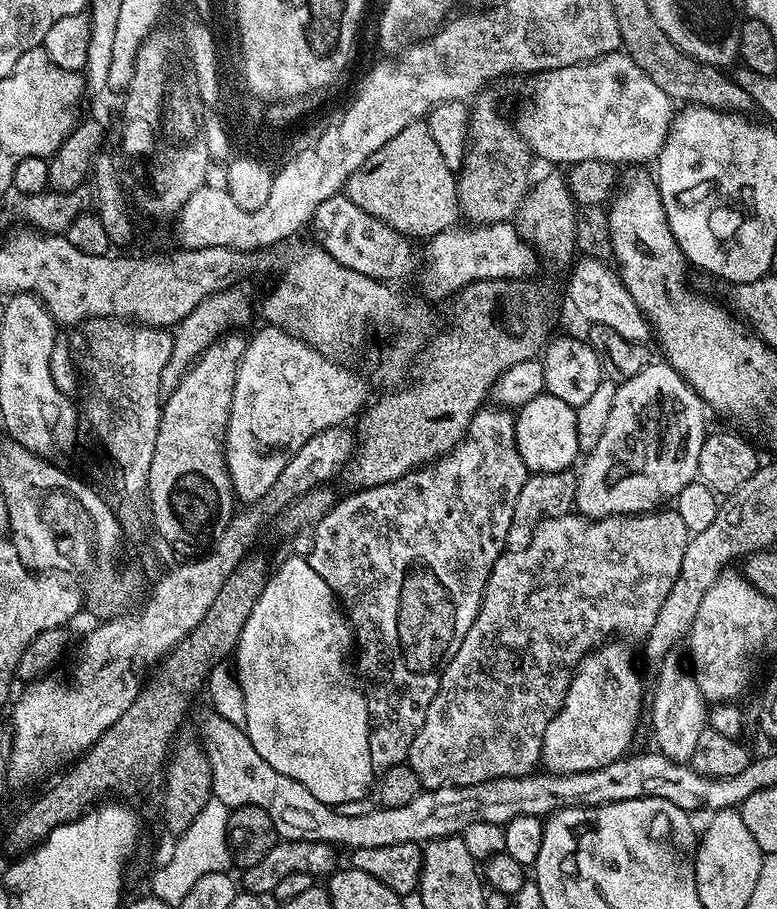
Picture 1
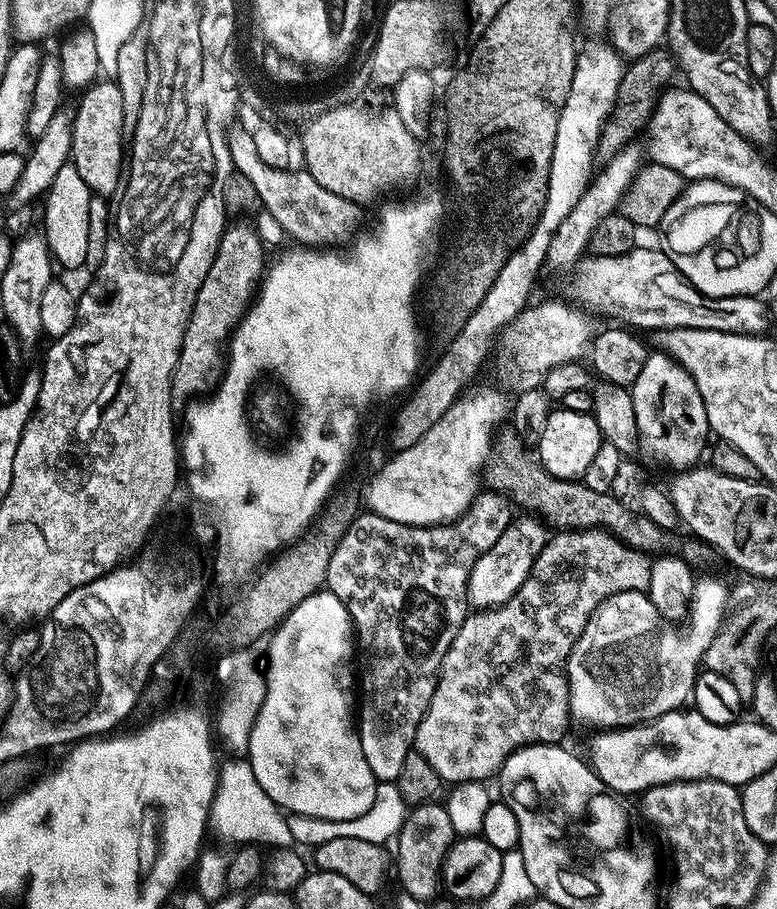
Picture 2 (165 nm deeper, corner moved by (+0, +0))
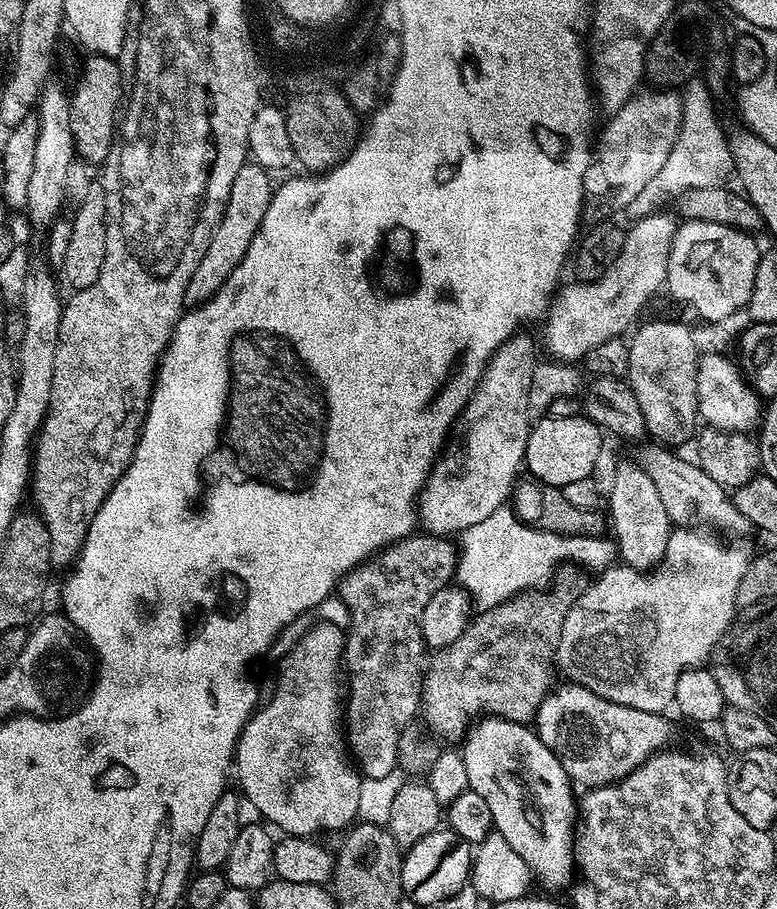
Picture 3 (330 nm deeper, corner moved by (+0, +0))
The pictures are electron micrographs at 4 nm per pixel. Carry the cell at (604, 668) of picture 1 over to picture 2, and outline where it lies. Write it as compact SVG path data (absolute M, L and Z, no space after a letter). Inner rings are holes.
M697 579L695 581L690 609L690 621L692 620L692 625L689 626L688 633L685 636L679 636L675 632L676 628L660 616L659 611L655 609L654 602L644 592L615 592L610 598L606 598L606 602L599 604L594 610L594 614L586 622L584 633L571 645L568 654L566 675L568 677L568 711L571 719L575 723L577 720L580 724L589 724L590 727L596 728L592 730L611 730L613 728L633 728L635 724L647 724L649 720L655 720L657 716L683 709L689 703L692 688L696 685L698 665L704 659L704 651L708 649L710 642L714 642L720 625L724 623L726 609L729 607L729 604L727 604L728 588L722 581Z

